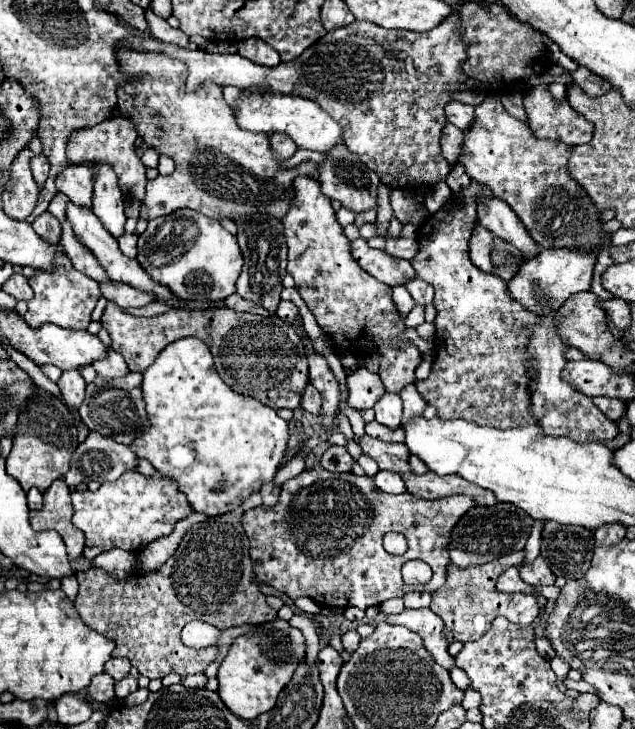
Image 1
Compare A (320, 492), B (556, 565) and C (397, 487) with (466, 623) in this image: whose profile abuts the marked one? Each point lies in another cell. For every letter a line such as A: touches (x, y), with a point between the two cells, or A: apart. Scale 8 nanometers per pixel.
A: touches (445, 579)
B: apart
C: apart

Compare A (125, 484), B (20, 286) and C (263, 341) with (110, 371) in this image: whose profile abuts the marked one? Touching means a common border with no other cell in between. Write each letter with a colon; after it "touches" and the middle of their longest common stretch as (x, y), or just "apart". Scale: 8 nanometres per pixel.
A: apart
B: apart
C: touches (122, 358)

